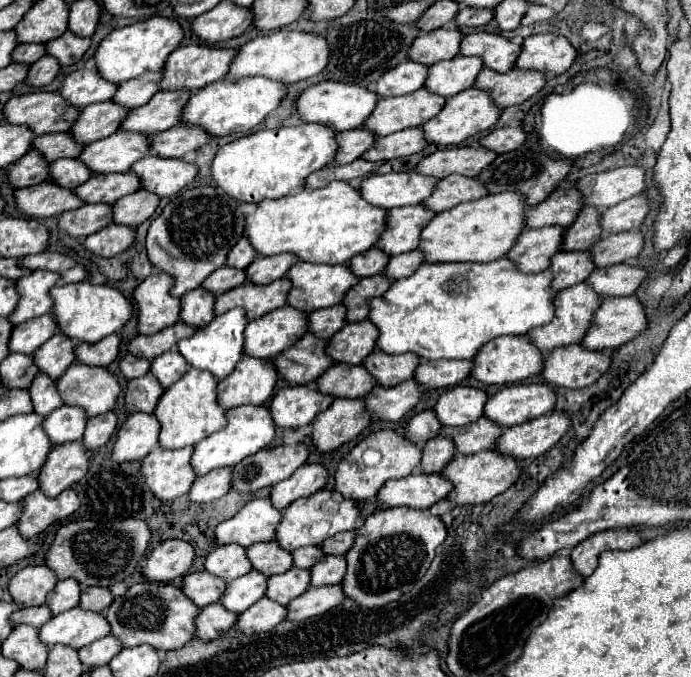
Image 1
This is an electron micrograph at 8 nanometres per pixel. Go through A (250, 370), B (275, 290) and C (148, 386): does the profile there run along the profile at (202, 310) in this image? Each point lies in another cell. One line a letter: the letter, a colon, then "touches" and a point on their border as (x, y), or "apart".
A: apart
B: touches (213, 306)
C: apart

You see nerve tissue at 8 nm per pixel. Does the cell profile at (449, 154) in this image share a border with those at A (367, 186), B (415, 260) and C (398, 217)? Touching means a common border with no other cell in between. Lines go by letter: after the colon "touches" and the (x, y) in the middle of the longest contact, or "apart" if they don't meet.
A: touches (425, 175)
B: apart
C: apart

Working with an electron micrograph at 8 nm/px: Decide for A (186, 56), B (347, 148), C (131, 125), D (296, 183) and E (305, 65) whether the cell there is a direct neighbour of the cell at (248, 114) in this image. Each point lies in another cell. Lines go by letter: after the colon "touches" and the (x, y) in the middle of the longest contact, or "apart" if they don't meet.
A: touches (207, 84)
B: apart
C: touches (184, 106)
D: touches (250, 131)
E: touches (256, 75)

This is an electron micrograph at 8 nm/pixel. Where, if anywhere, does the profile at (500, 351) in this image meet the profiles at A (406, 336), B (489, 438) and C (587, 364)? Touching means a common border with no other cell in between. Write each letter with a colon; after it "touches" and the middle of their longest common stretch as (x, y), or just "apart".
A: touches (492, 340)
B: apart
C: touches (542, 364)

